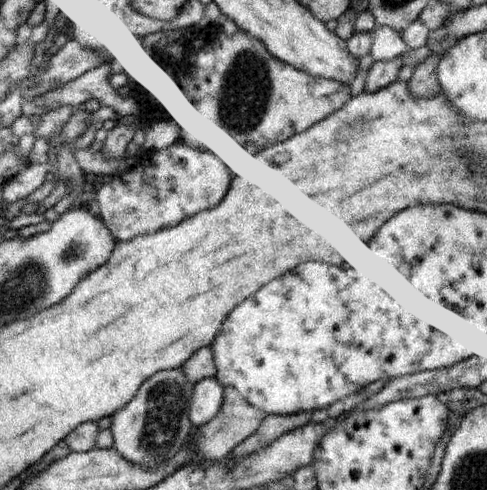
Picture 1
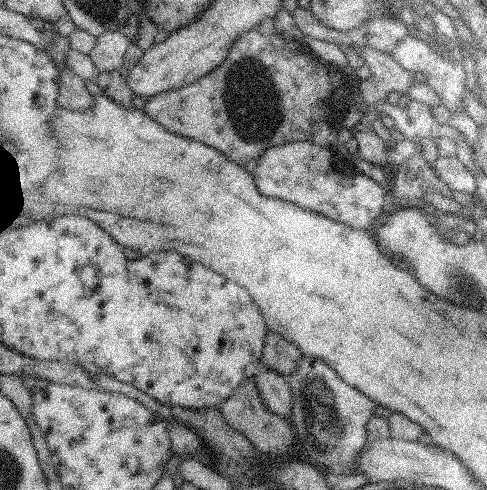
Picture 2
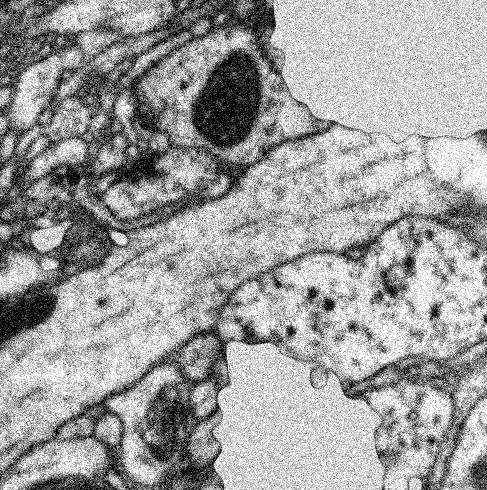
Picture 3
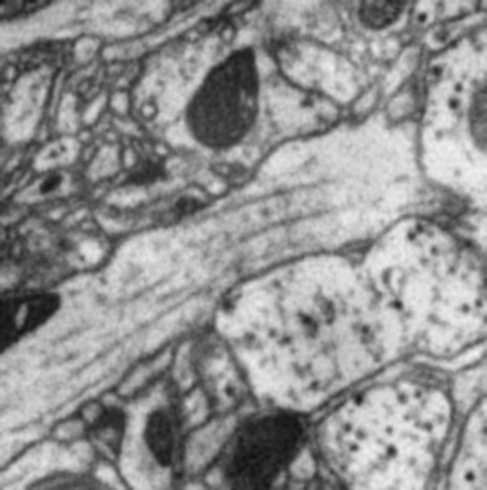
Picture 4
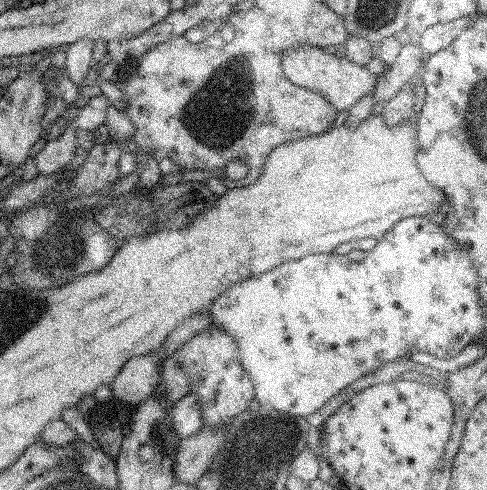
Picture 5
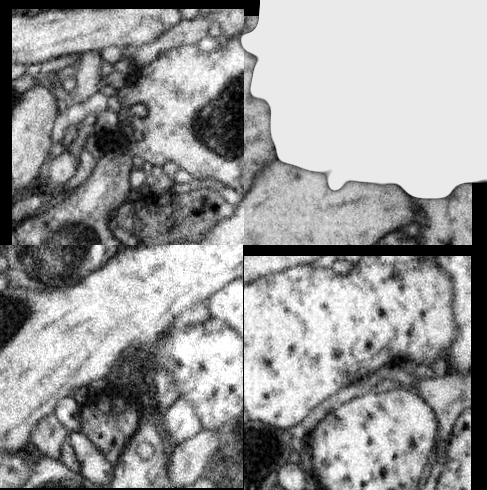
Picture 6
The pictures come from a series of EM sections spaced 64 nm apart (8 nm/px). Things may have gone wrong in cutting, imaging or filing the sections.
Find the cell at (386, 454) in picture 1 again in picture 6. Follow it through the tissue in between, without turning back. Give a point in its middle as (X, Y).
(369, 455)

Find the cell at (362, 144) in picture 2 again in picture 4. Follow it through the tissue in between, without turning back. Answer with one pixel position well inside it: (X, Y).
(107, 163)

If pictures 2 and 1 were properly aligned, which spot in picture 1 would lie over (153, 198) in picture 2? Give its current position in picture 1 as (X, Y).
(340, 189)

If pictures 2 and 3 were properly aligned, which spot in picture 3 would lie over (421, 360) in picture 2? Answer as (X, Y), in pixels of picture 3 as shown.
(65, 360)

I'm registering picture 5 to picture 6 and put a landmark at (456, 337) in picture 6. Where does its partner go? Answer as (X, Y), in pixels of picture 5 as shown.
(472, 326)

